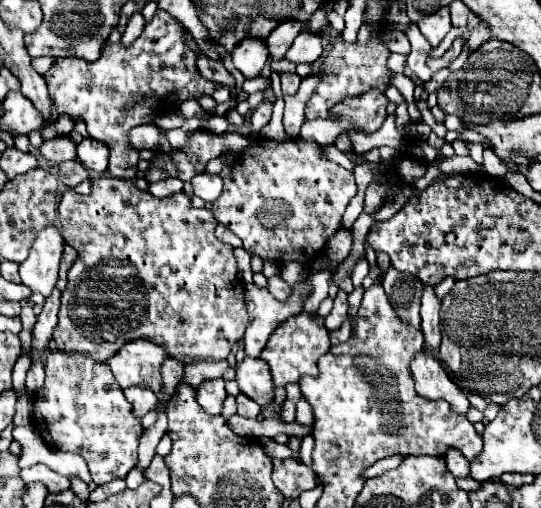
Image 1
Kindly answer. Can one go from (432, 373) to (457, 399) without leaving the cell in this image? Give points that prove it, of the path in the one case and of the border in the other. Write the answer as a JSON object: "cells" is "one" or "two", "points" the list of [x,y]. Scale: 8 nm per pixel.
{"cells":"one","points":[[444,386]]}

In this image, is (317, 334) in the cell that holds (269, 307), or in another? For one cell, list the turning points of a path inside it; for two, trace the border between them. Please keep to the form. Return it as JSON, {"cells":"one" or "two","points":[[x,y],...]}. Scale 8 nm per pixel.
{"cells":"two","points":[[264,350],[274,330],[277,330],[278,326],[285,319],[294,317],[294,314],[299,314],[302,311],[304,302],[310,295],[311,285]]}

